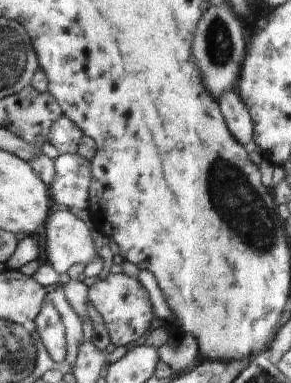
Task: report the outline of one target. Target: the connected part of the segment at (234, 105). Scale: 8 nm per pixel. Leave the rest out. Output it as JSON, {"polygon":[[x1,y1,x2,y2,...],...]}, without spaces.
{"polygon":[[237,90,226,91,217,102,230,133,238,140,238,143,243,146,250,143,254,137,254,123]]}

